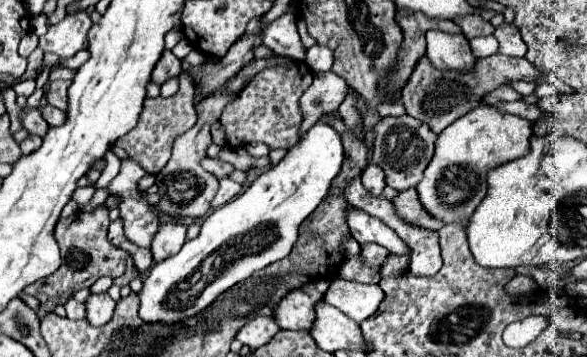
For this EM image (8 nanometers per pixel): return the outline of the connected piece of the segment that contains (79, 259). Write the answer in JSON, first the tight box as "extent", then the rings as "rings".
{"extent":[25,205,127,319],"rings":[[[103,205],[99,209],[95,209],[93,213],[79,211],[79,213],[71,215],[69,219],[61,219],[57,223],[55,241],[61,247],[63,265],[51,277],[37,281],[25,289],[25,293],[35,295],[41,303],[41,307],[37,311],[39,319],[53,313],[57,305],[65,305],[77,289],[91,287],[99,277],[123,275],[127,253],[123,253],[123,249],[115,249],[115,245],[111,245],[107,241],[107,227],[109,227],[109,211]]]}

